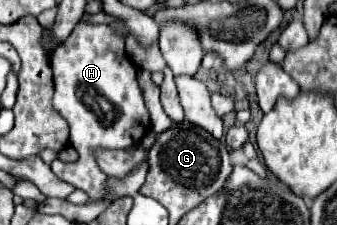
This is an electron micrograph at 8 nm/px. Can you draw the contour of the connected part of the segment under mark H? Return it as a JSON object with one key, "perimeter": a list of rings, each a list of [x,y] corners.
{"perimeter":[[[79,23],[67,41],[53,51],[51,69],[55,75],[55,95],[51,105],[67,121],[71,131],[69,143],[79,153],[79,159],[74,163],[55,159],[51,169],[61,181],[71,183],[73,187],[85,191],[93,201],[99,201],[109,195],[109,187],[107,175],[97,165],[95,151],[129,149],[139,143],[149,129],[149,114],[150,128],[157,134],[174,123],[162,108],[160,89],[152,81],[150,72],[141,69],[137,76],[137,67],[129,57],[125,57],[123,39],[109,25]]]}

